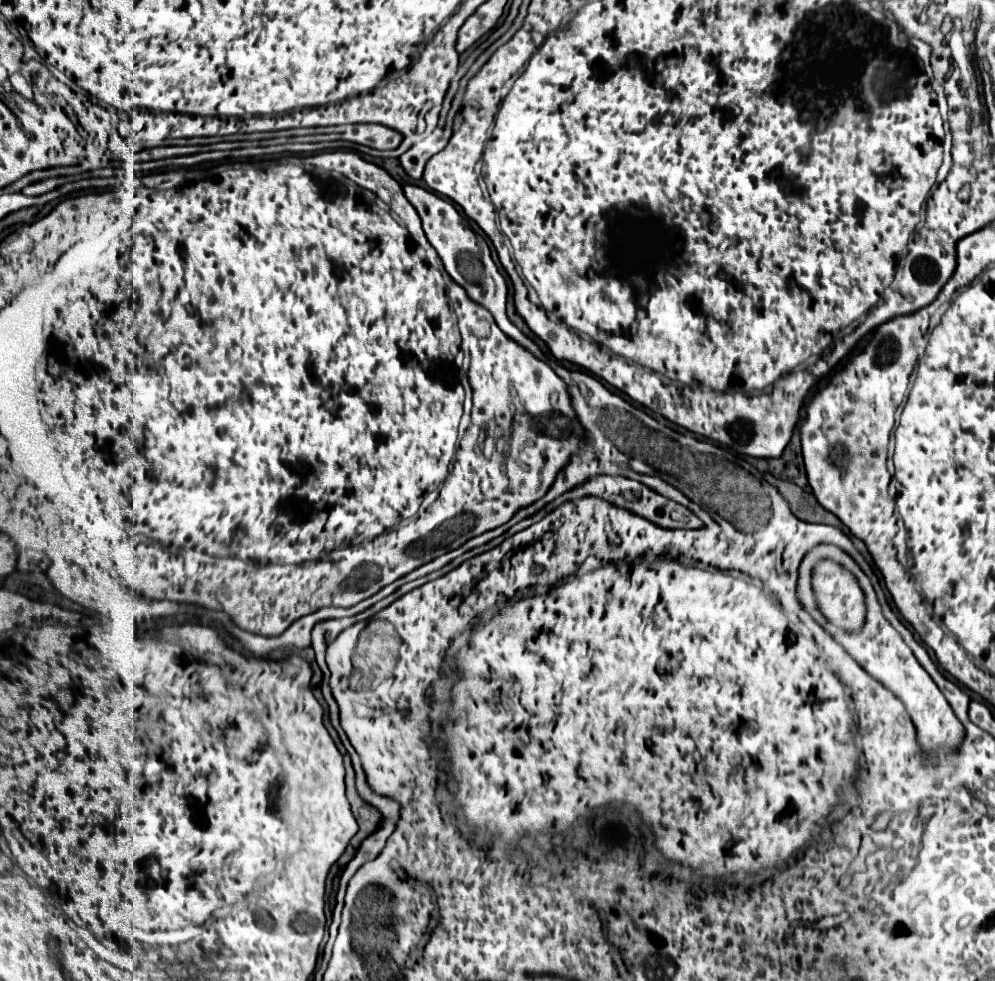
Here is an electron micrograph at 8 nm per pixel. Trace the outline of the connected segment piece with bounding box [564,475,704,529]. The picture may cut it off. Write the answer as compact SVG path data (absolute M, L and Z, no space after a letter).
M596 475L588 481L584 481L582 485L576 485L574 489L566 491L564 493L564 501L568 499L576 499L580 495L600 495L602 499L608 499L610 503L618 505L618 507L624 507L624 509L630 509L632 513L638 513L642 517L646 517L648 521L660 525L660 527L666 527L666 529L702 529L704 523L700 517L696 517L690 509L686 509L684 505L668 499L668 497L662 497L660 493L652 491L650 487L638 483L638 481L632 481L632 479L626 479L622 475Z

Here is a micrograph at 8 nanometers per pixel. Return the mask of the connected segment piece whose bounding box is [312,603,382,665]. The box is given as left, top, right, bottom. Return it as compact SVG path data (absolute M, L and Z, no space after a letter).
M374 605L370 607L368 611L360 613L360 615L354 615L354 617L346 617L346 619L332 619L332 621L322 621L318 623L314 629L312 629L312 649L316 651L316 661L324 661L324 653L326 653L326 647L330 641L334 641L338 637L338 633L342 633L346 627L358 623L358 621L364 621L364 619L370 619L374 613L378 613L382 609L382 605Z

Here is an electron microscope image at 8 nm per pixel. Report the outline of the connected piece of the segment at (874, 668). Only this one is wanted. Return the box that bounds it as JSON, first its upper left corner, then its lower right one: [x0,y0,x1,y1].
[796,543,964,751]

